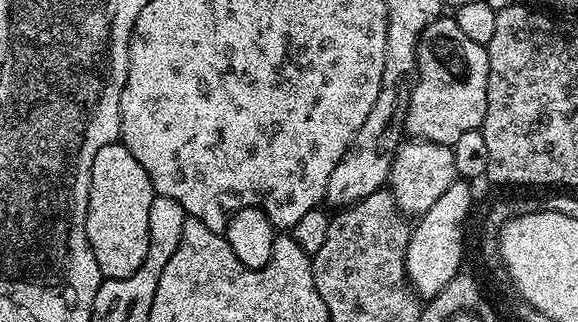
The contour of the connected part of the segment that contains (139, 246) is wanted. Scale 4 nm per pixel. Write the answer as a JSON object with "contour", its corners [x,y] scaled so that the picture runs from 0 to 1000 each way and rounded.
{"contour":[[[213,444],[176,457],[176,469],[163,481],[163,519],[156,519],[149,730],[163,780],[163,804],[170,804],[175,863],[211,866],[232,854],[232,842],[246,829],[260,767],[260,630],[265,609],[260,543],[253,543],[246,506],[239,506],[239,494],[225,481],[225,469]]]}

